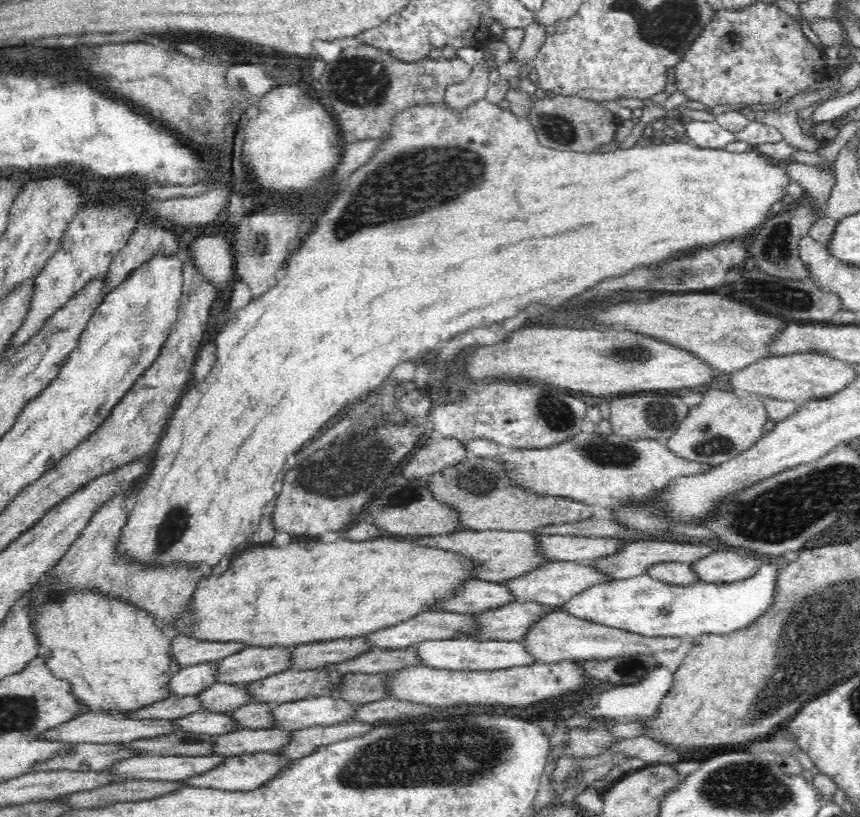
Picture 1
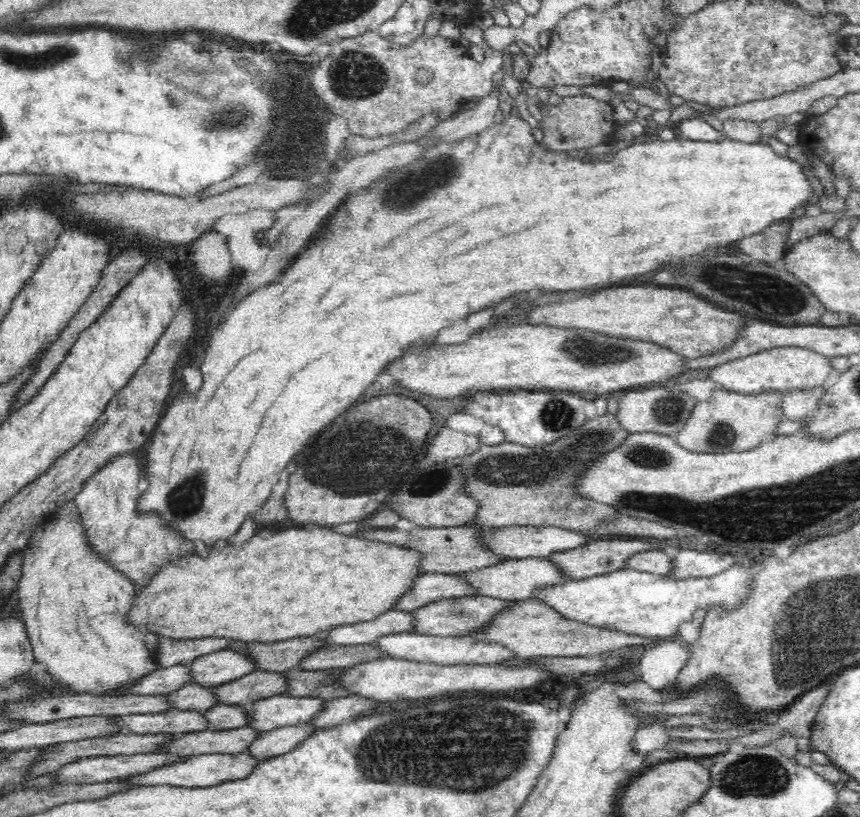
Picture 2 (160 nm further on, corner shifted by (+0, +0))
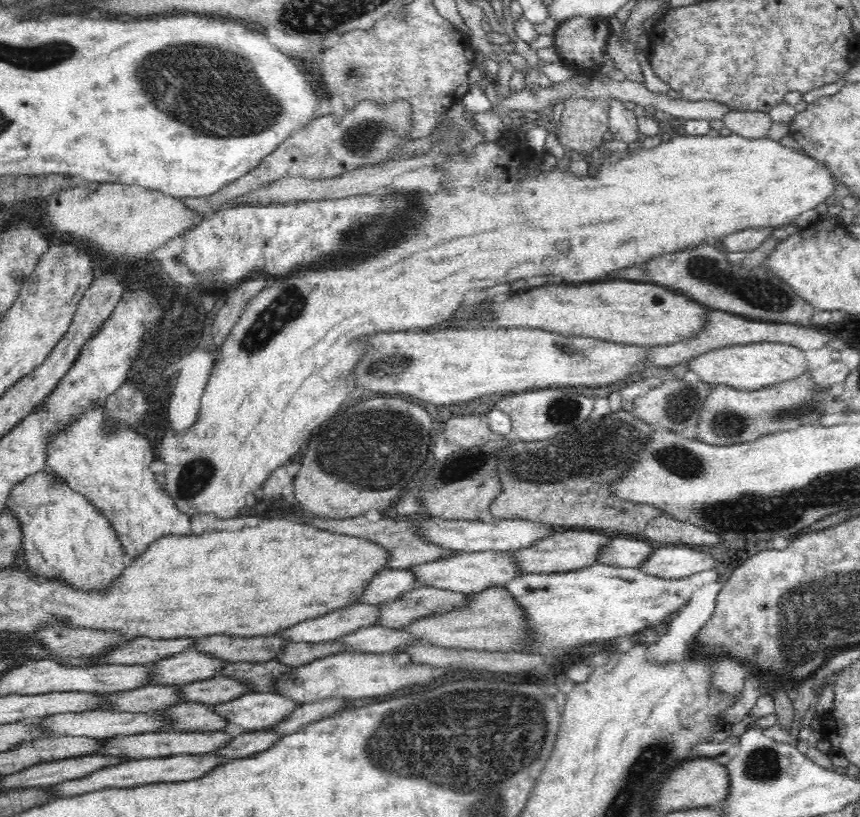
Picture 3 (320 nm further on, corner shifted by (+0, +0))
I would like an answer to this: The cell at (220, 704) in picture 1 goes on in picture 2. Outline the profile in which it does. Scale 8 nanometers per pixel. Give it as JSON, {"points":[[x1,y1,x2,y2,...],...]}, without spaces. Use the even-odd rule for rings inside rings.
{"points":[[195,683,186,684,165,694,172,709,205,711,215,707,219,702,213,687,206,687]]}

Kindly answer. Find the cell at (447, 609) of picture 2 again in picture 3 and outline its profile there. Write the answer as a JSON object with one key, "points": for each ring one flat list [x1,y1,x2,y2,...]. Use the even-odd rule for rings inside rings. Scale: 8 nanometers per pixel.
{"points":[[418,587,400,598,379,604,376,625,402,629,416,619,432,613,457,609,469,601,469,595,434,587]]}

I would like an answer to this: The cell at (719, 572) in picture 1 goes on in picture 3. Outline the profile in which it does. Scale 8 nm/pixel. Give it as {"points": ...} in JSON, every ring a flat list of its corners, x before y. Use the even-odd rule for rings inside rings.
{"points":[[667,545,664,548,658,548,658,551,654,551,652,556,648,558,646,564,642,564,639,570,649,574,650,576,659,576,665,579,684,578,692,576,697,572,714,568,714,558,704,554,704,552,698,552,689,545]]}

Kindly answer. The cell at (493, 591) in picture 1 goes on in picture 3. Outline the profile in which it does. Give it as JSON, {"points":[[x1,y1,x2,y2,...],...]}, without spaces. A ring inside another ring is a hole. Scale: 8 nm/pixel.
{"points":[[384,569,377,572,357,598,357,604,379,604,400,598,404,592,424,587,408,569]]}

